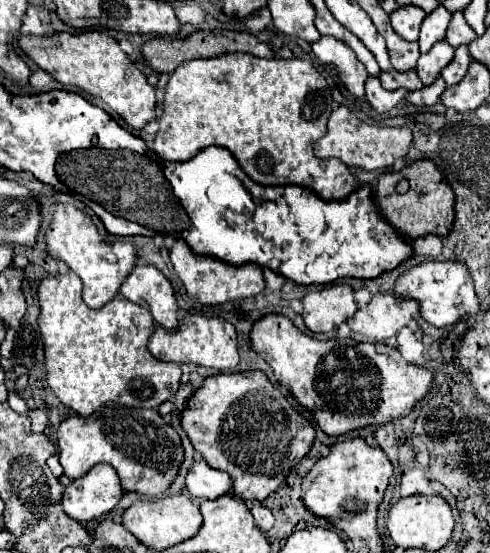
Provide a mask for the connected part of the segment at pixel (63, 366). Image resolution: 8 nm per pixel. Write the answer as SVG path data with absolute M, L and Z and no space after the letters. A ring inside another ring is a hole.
M71 270L45 278L37 290L47 382L55 396L83 418L107 402L159 408L175 396L181 382L179 364L155 360L147 350L147 342L157 328L153 316L121 296L93 310L83 304L81 290L83 284Z

